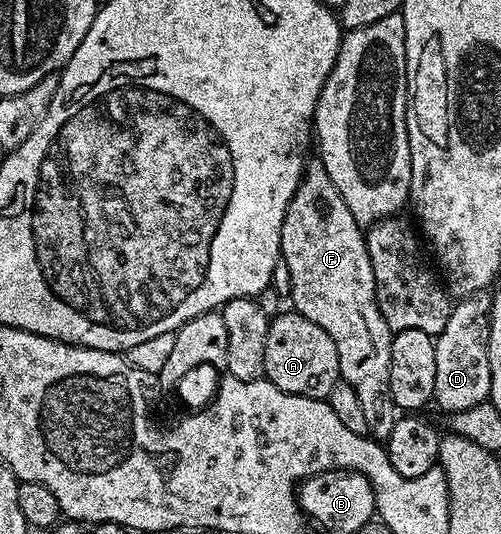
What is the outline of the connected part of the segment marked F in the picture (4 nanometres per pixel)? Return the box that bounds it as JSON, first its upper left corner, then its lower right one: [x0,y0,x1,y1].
[281,158,399,442]

